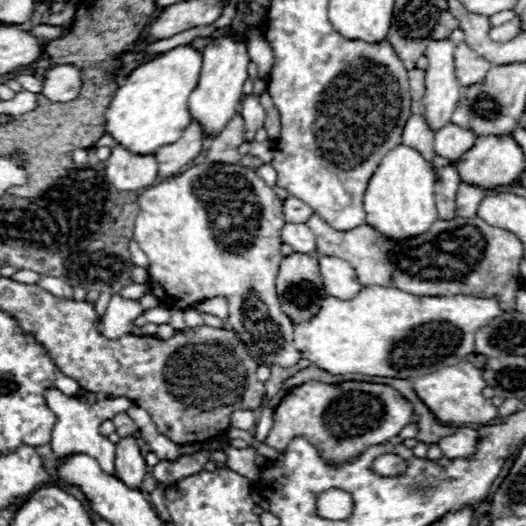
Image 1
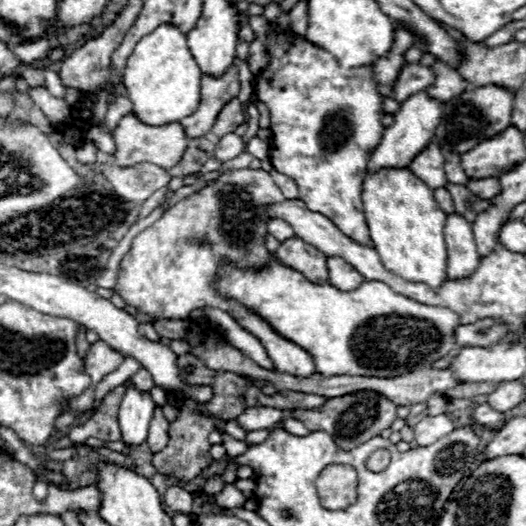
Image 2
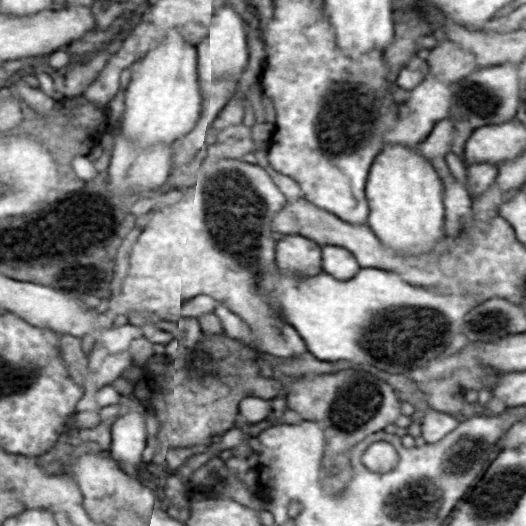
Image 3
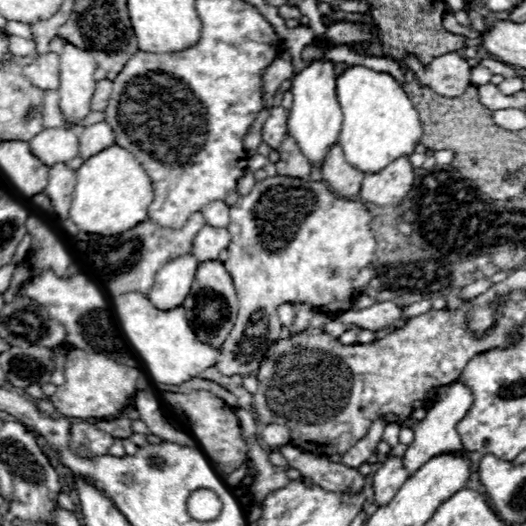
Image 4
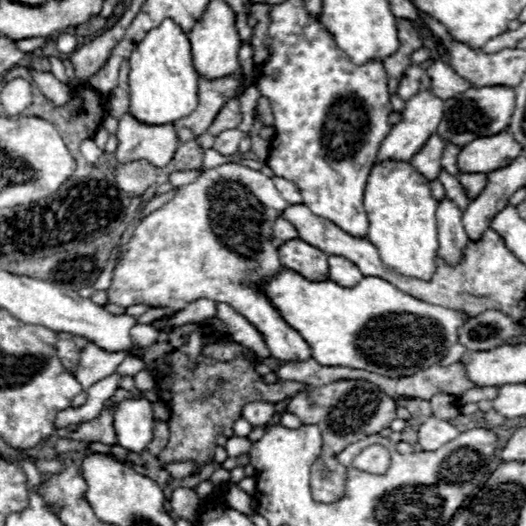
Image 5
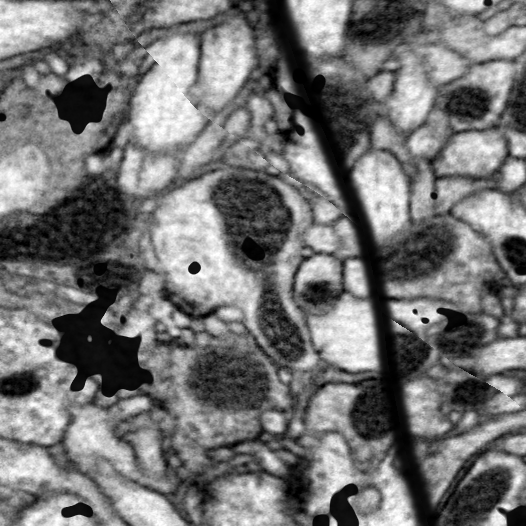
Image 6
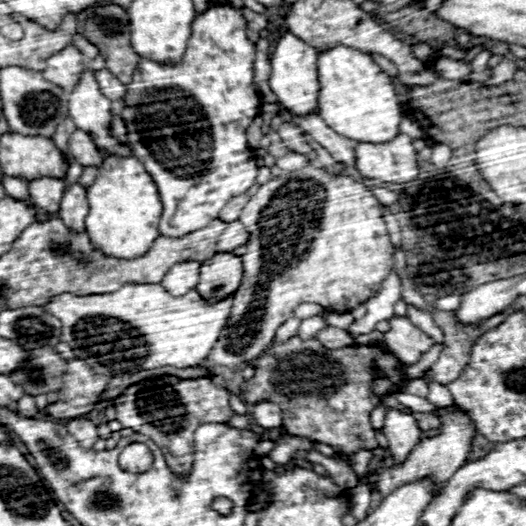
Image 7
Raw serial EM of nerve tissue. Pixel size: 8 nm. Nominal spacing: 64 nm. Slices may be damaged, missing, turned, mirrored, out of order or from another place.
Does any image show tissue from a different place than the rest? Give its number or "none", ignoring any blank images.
none

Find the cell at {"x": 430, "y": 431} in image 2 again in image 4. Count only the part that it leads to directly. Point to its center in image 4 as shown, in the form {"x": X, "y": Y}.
{"x": 87, "y": 440}

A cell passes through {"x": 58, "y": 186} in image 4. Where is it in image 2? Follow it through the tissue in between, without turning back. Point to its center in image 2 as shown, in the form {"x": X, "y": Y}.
{"x": 462, "y": 256}

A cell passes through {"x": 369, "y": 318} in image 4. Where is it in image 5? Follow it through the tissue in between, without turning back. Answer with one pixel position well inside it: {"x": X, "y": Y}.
{"x": 95, "y": 364}

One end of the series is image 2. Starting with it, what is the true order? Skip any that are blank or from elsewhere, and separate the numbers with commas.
2, 5, 3, 7, 6, 1, 4

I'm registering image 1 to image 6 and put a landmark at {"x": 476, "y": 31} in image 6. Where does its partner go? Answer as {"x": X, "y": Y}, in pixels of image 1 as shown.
{"x": 490, "y": 35}

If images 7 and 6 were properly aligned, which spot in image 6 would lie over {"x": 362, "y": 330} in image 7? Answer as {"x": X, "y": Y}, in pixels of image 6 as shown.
{"x": 177, "y": 334}

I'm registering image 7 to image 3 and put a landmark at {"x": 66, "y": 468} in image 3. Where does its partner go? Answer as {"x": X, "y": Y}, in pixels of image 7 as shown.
{"x": 466, "y": 452}

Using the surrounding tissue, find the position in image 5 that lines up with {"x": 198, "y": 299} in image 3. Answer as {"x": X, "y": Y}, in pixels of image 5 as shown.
{"x": 200, "y": 302}

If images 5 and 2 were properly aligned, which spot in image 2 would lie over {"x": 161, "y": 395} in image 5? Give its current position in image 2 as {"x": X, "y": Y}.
{"x": 160, "y": 395}

